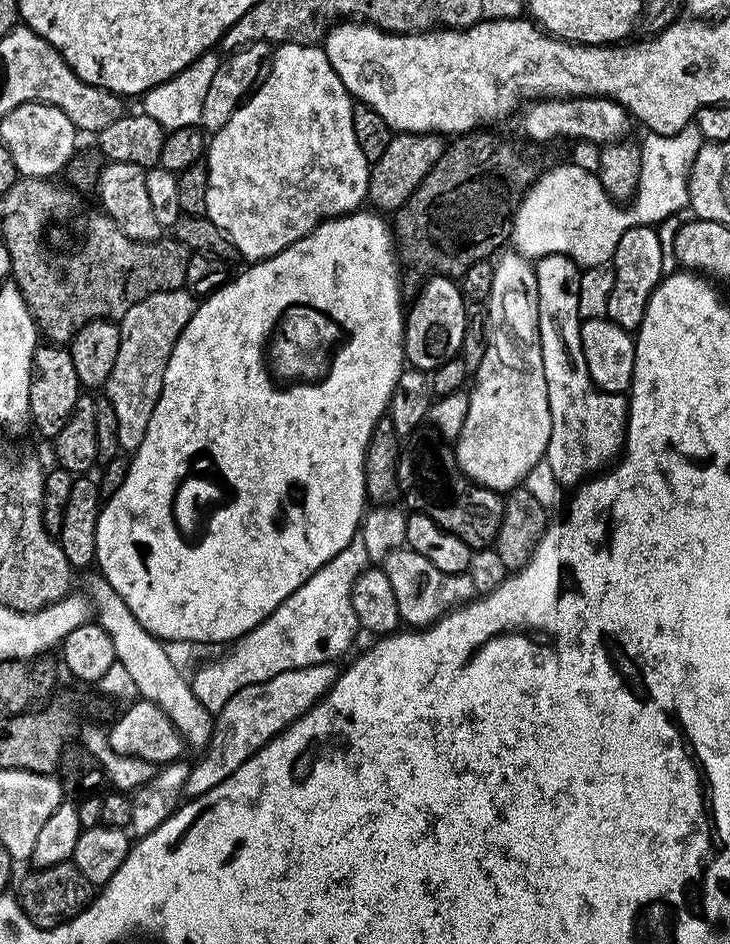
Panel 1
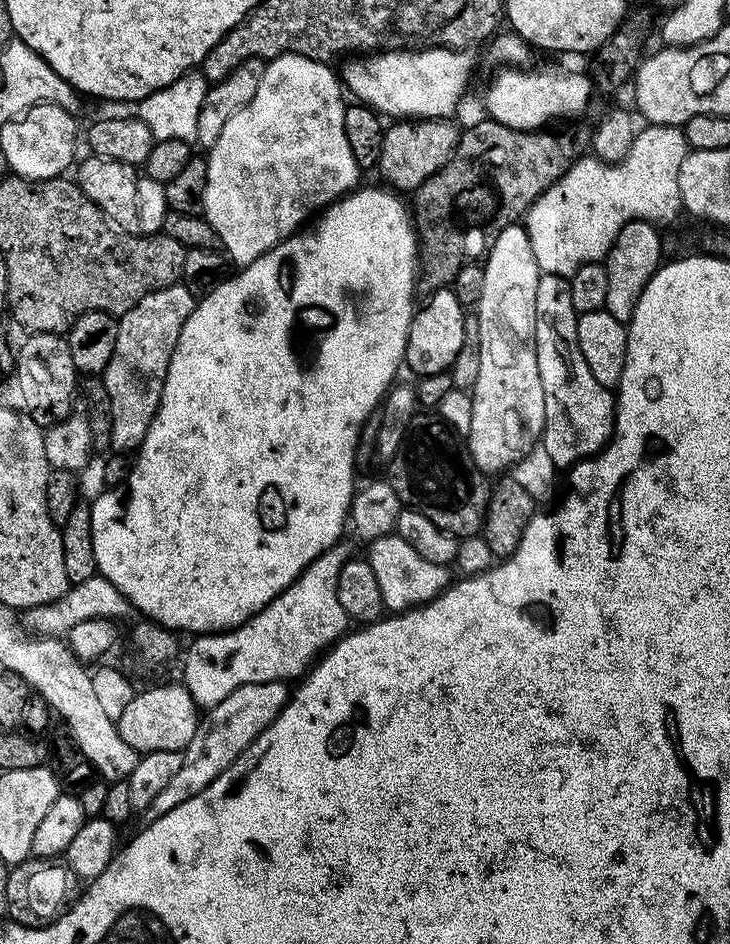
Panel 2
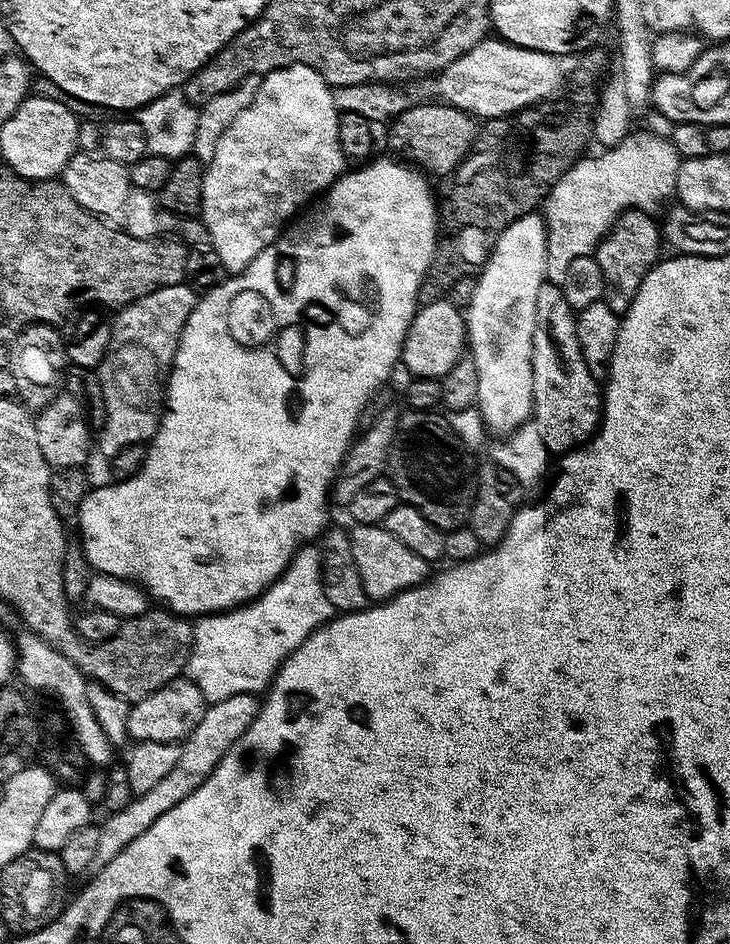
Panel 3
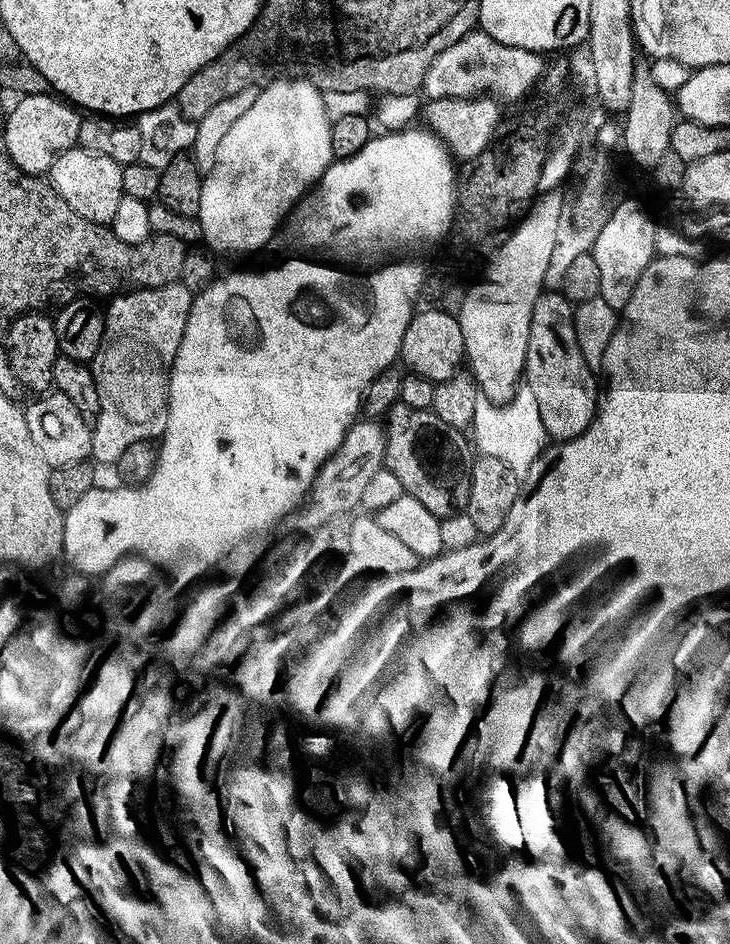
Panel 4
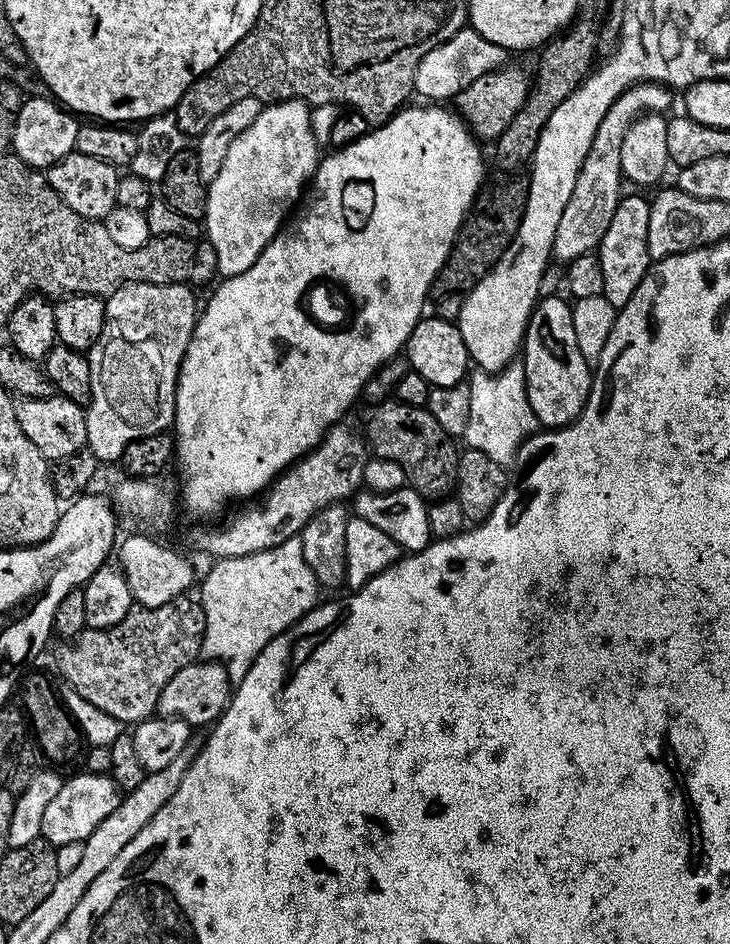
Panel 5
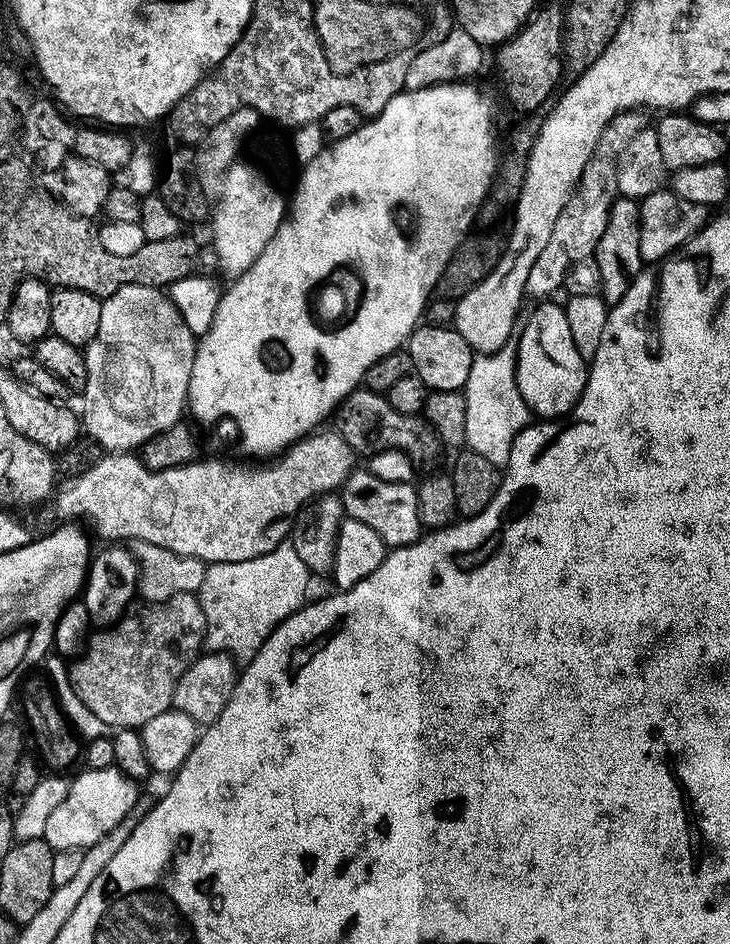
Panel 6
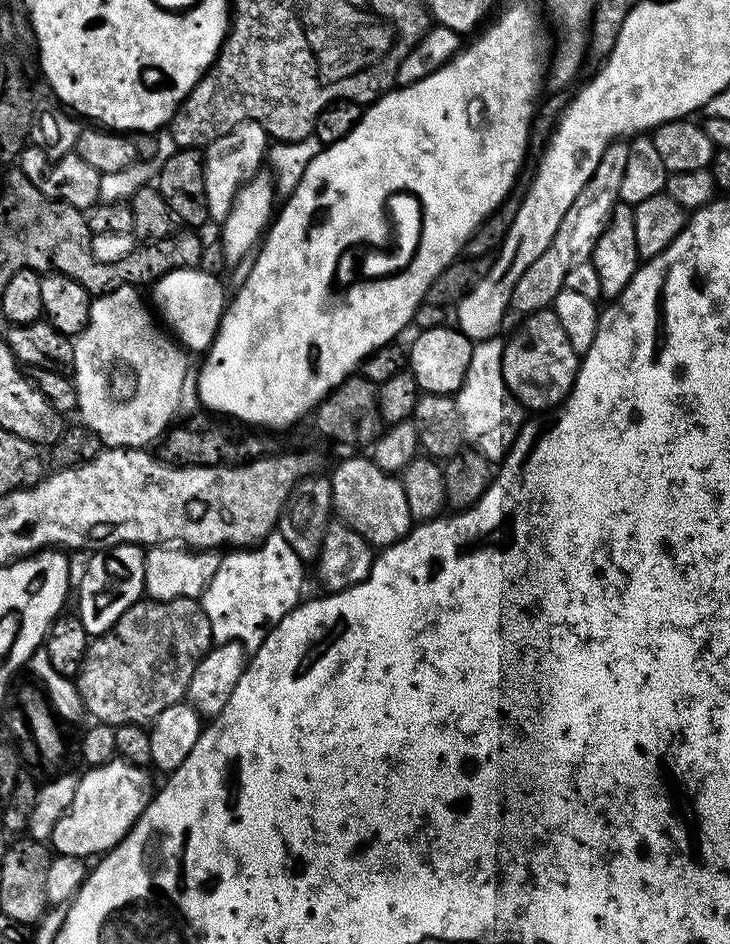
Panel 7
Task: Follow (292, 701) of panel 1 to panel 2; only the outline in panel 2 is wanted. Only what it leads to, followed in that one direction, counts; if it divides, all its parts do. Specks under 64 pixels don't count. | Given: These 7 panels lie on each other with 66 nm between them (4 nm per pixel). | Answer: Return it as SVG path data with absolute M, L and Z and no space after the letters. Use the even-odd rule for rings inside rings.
M278 680L240 685L228 698L207 709L194 738L190 738L190 746L183 751L181 769L178 774L174 774L174 778L170 778L166 790L162 790L158 798L154 798L154 802L146 810L147 815L152 818L165 816L167 812L174 810L174 806L206 790L206 786L210 786L210 782L214 782L214 778L218 778L222 770L231 766L238 754L242 754L242 750L246 750L246 746L250 746L250 742L254 742L254 738L258 738L258 734L262 734L262 730L266 730L266 726L270 726L270 722L278 718L290 699L290 688L287 686L285 681Z

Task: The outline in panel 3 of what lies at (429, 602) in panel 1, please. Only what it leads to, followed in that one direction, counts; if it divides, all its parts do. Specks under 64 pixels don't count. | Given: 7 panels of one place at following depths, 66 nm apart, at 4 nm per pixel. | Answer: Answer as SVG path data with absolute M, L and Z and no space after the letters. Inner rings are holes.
M356 524L350 532L352 563L361 575L367 599L372 602L391 600L407 588L417 588L429 579L429 561L418 558L410 546L402 546L390 530L379 524Z

